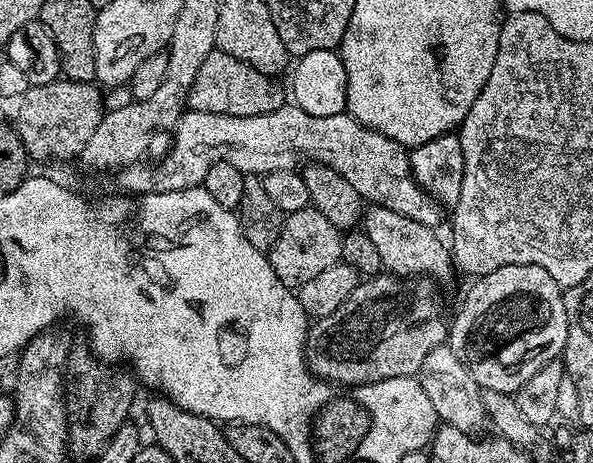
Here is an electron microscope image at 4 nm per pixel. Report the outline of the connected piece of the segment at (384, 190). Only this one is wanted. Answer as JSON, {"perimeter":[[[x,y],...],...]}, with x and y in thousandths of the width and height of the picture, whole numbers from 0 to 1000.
{"perimeter":[[[482,222],[464,240],[450,240],[450,248],[363,248],[349,240],[319,235],[309,242],[300,266],[290,279],[290,302],[278,337],[268,352],[233,352],[216,367],[218,408],[224,421],[248,417],[280,417],[282,413],[309,413],[331,408],[344,393],[349,369],[363,361],[363,352],[381,348],[390,361],[403,361],[415,378],[445,378],[460,374],[467,365],[482,363],[492,339],[509,339],[509,350],[531,356],[550,356],[558,369],[572,369],[599,413],[617,436],[629,443],[644,443],[659,456],[673,456],[673,464],[686,464],[686,473],[700,473],[700,482],[713,482],[732,490],[742,488],[745,445],[725,417],[713,413],[696,382],[690,359],[690,333],[685,315],[666,309],[631,279],[622,279],[612,266],[589,251],[587,242],[572,248],[518,248],[503,227]]]}

